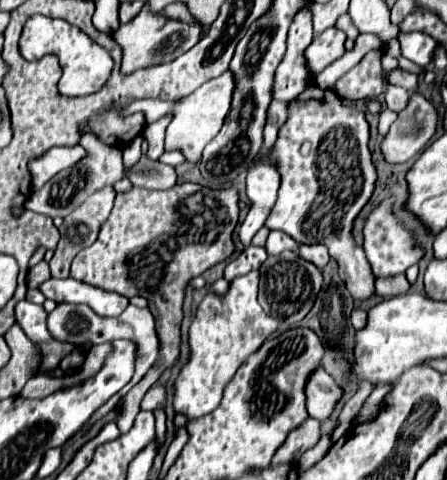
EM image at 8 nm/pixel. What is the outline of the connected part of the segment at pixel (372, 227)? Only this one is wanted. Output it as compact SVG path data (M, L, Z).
M394 198L382 200L380 206L374 208L372 214L368 216L366 226L364 226L364 252L372 266L372 274L376 278L404 274L412 264L418 264L418 260L424 256L422 246L414 242L410 230L406 230L402 226L402 220L394 216Z

